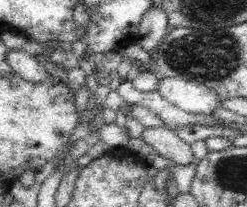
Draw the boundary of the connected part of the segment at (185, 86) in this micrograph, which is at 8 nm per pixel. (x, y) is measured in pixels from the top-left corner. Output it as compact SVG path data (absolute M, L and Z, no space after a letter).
M162 78L157 85L159 92L167 101L187 113L202 113L212 115L217 107L221 107L223 99L215 90L195 80L177 78Z

